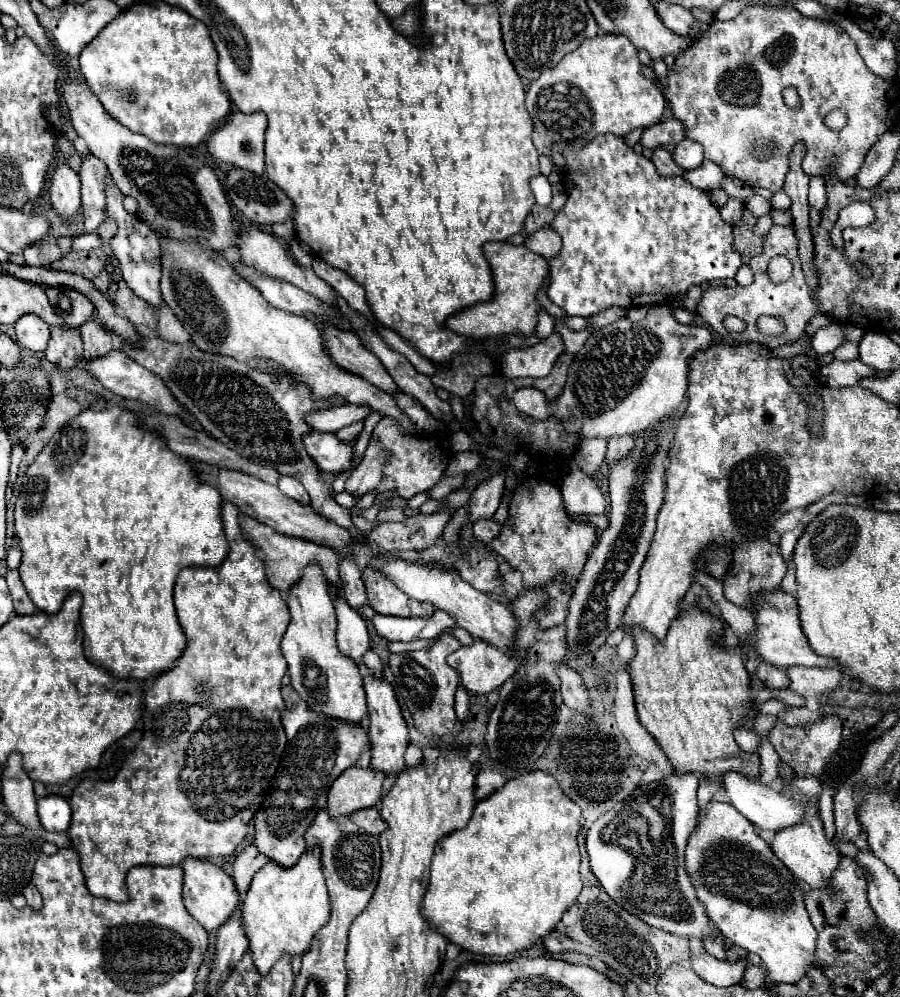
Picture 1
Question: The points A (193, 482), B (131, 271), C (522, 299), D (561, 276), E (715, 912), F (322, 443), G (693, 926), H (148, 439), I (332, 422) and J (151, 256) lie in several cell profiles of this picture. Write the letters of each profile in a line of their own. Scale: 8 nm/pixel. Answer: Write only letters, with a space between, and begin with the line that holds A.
A H
B J
C
D
E
F
G
I

